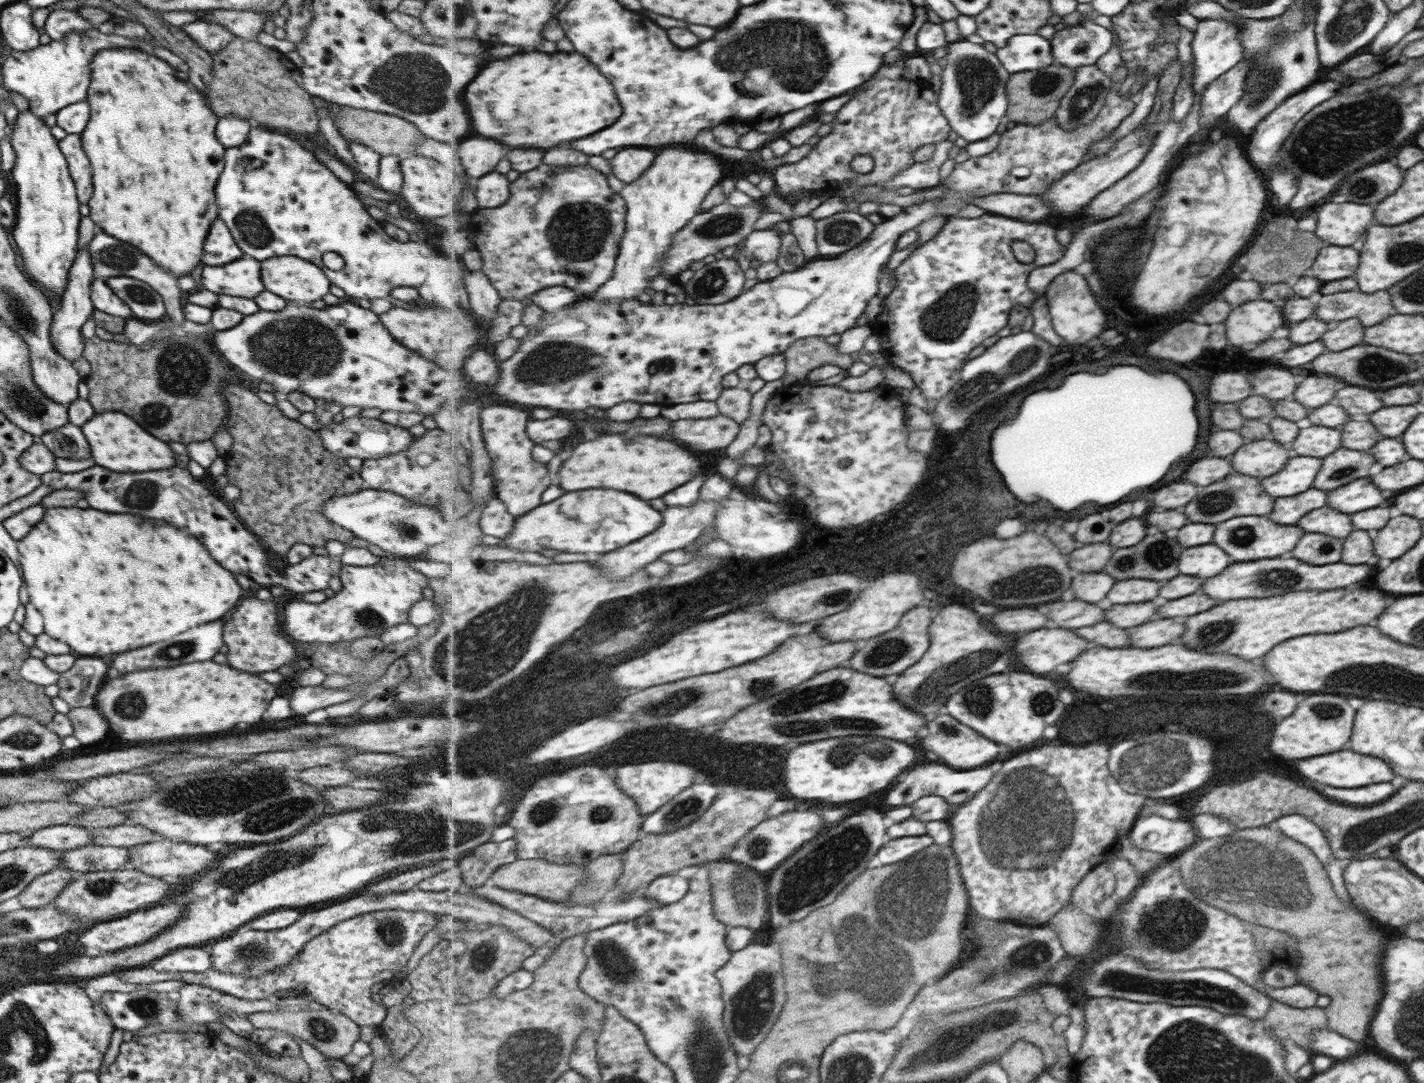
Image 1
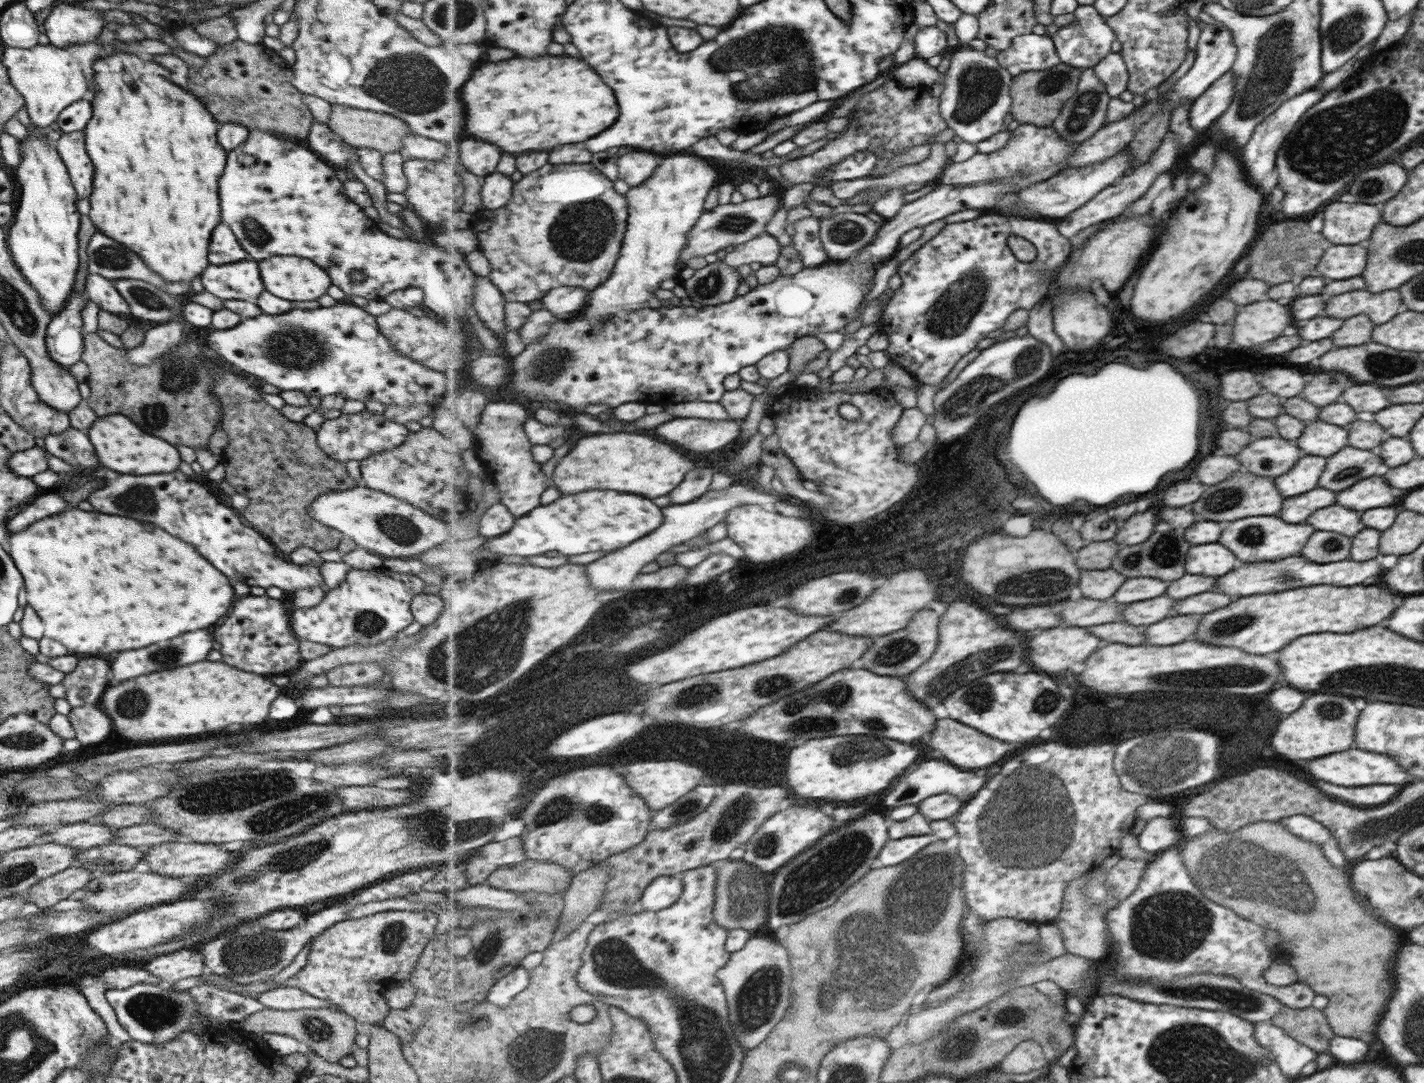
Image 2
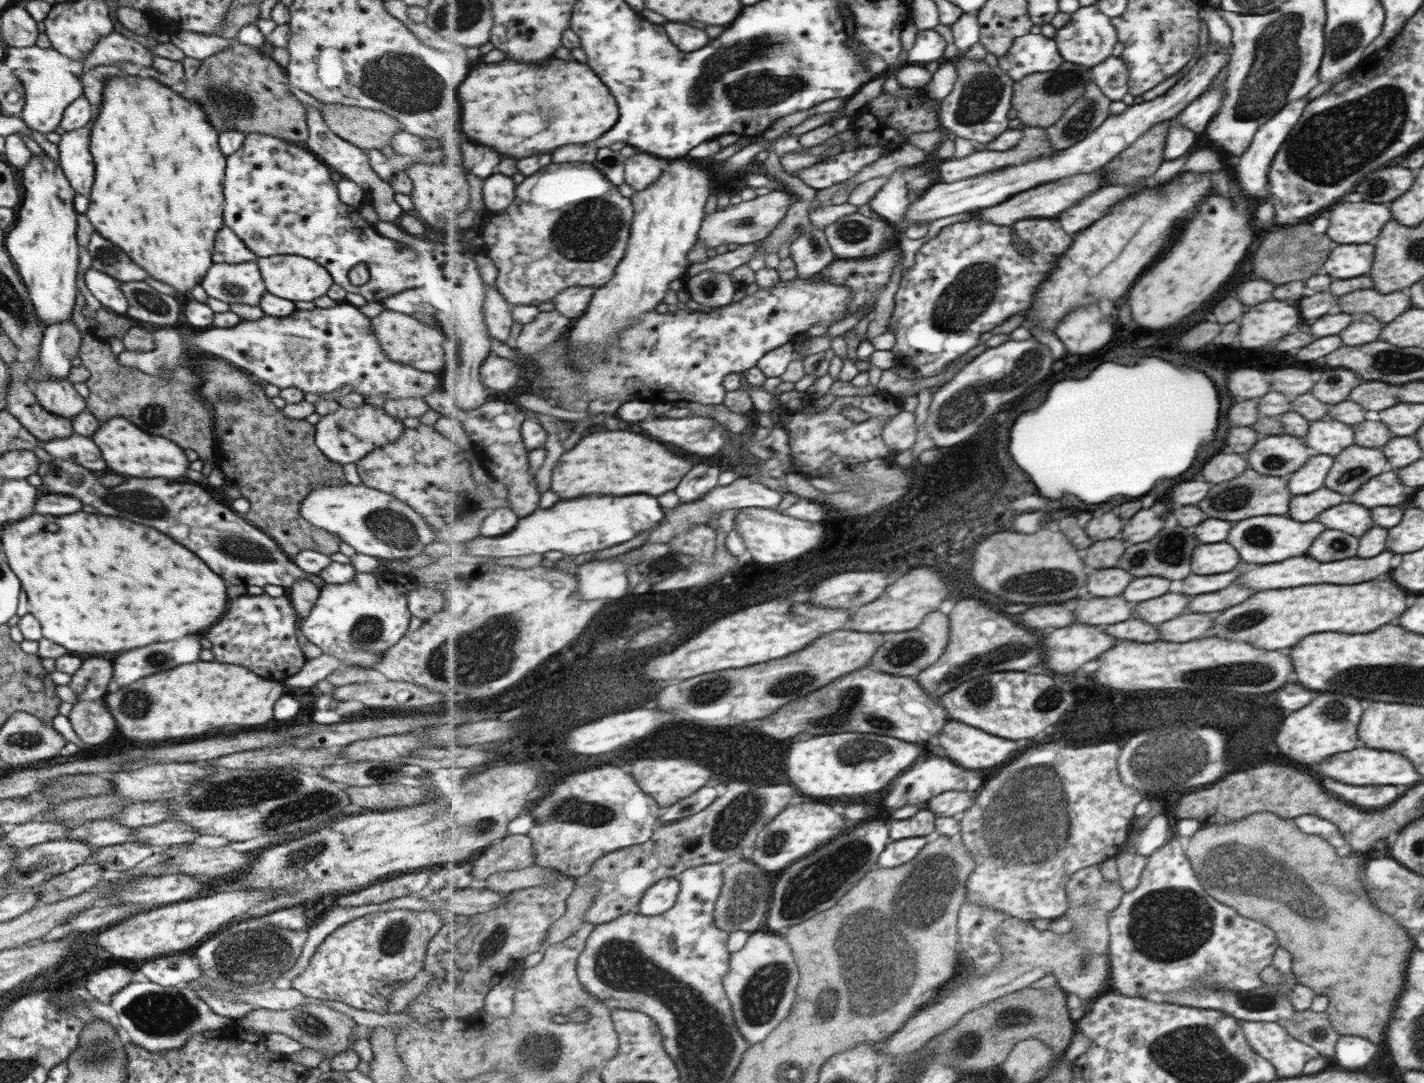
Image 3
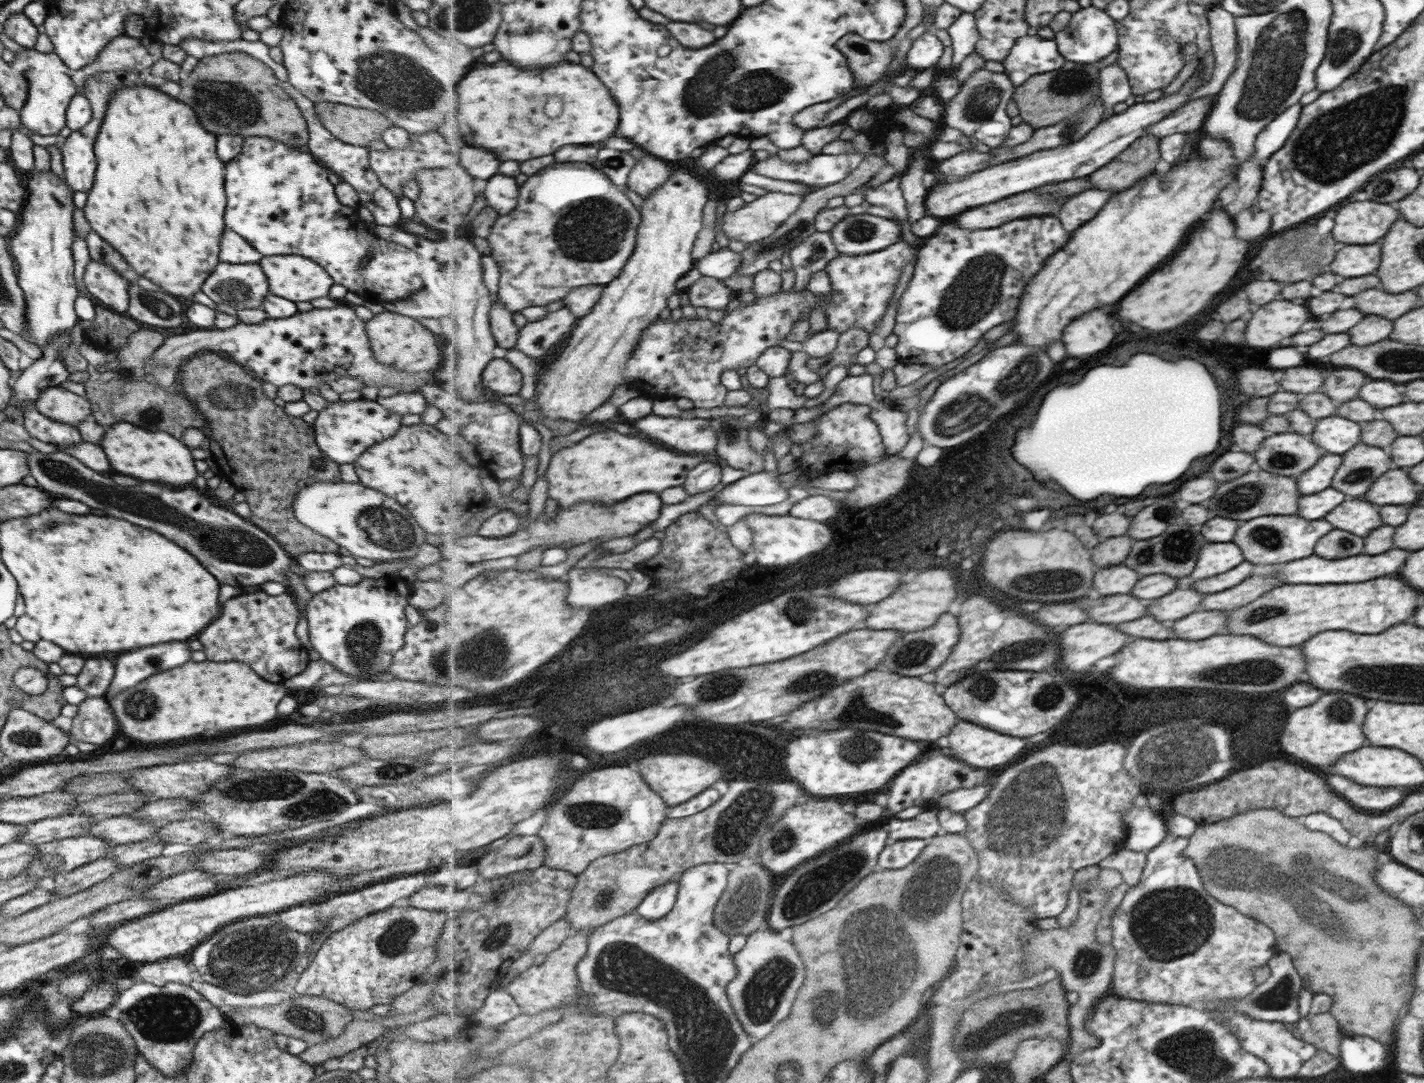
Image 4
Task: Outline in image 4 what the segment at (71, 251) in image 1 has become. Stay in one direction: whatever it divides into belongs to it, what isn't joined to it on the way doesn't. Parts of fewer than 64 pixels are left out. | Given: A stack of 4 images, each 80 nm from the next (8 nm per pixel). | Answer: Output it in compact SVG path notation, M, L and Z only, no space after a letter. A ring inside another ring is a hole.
M31 172L25 184L26 200L21 209L19 228L7 239L8 251L16 267L16 281L25 300L26 332L23 339L41 350L60 332L77 322L73 303L78 290L73 280L72 193L53 172Z

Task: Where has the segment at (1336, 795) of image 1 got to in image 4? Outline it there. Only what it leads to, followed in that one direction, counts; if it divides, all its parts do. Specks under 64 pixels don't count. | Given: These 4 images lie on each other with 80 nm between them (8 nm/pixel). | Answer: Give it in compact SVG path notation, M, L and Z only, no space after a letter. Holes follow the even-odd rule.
M1329 776L1327 784L1331 784L1335 788L1335 792L1339 792L1339 796L1349 800L1351 804L1355 804L1359 808L1369 808L1369 810L1389 810L1405 796L1397 788L1359 786L1341 776Z

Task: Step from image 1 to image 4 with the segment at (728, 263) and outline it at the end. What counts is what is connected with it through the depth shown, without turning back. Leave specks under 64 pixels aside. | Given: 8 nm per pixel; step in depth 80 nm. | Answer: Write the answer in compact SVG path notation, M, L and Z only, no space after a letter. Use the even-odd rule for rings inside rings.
M708 276L701 277L688 288L688 296L691 296L690 305L705 309L725 311L733 296L731 288L727 288L725 282Z

